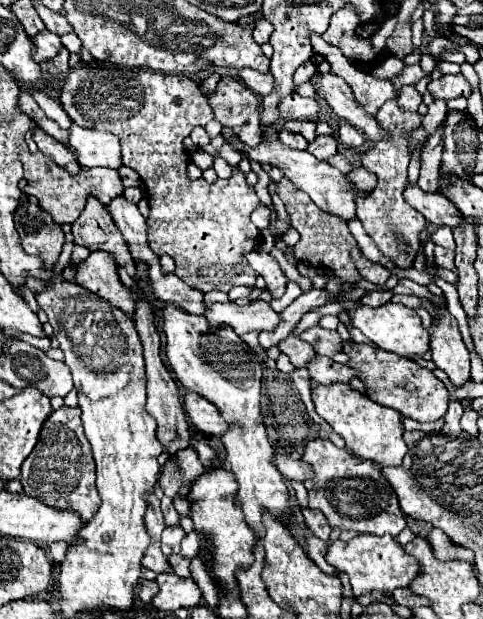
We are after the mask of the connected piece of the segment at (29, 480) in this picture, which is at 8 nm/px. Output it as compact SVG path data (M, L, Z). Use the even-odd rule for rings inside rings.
M79 407L53 411L39 433L39 441L31 455L21 465L21 485L27 495L55 509L73 509L87 523L99 509L99 493L95 489L95 463L91 445L83 435Z

